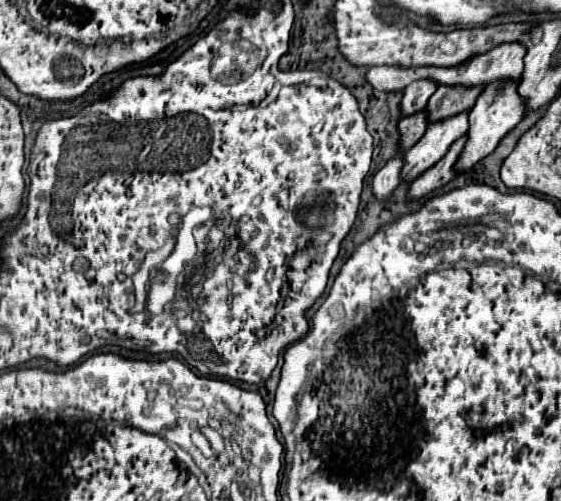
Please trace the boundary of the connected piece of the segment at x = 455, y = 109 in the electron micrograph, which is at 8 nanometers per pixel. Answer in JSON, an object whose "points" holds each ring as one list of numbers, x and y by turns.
{"points":[[438,86,438,90,428,100,426,118,432,124,468,112,478,96,480,94,476,94,476,90,444,90,444,86]]}

